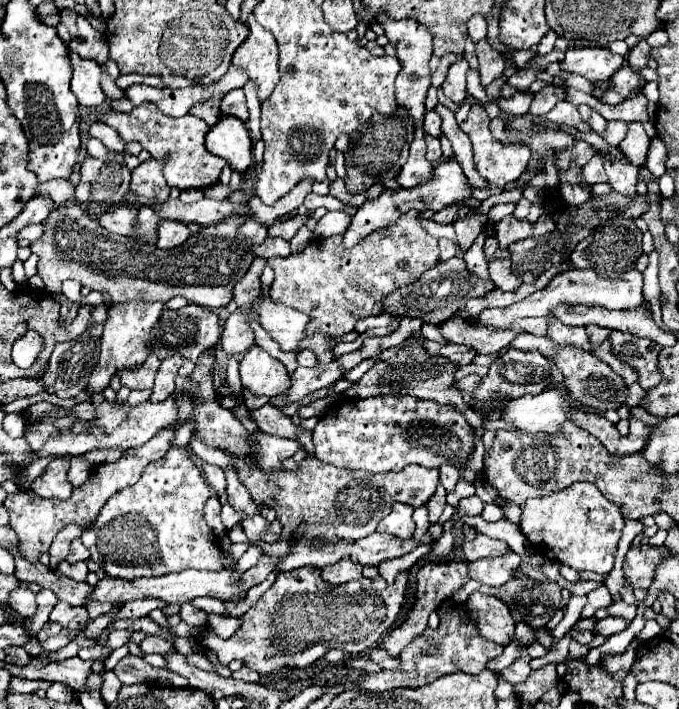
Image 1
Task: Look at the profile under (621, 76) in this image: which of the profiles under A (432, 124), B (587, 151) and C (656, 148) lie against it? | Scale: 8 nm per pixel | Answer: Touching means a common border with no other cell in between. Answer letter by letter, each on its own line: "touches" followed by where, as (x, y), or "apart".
A: apart
B: apart
C: apart

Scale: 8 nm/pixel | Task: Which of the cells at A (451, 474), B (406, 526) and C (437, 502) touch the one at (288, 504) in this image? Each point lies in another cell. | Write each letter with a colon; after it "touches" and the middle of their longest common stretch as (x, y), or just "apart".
A: touches (438, 476)
B: touches (390, 510)
C: touches (431, 496)

